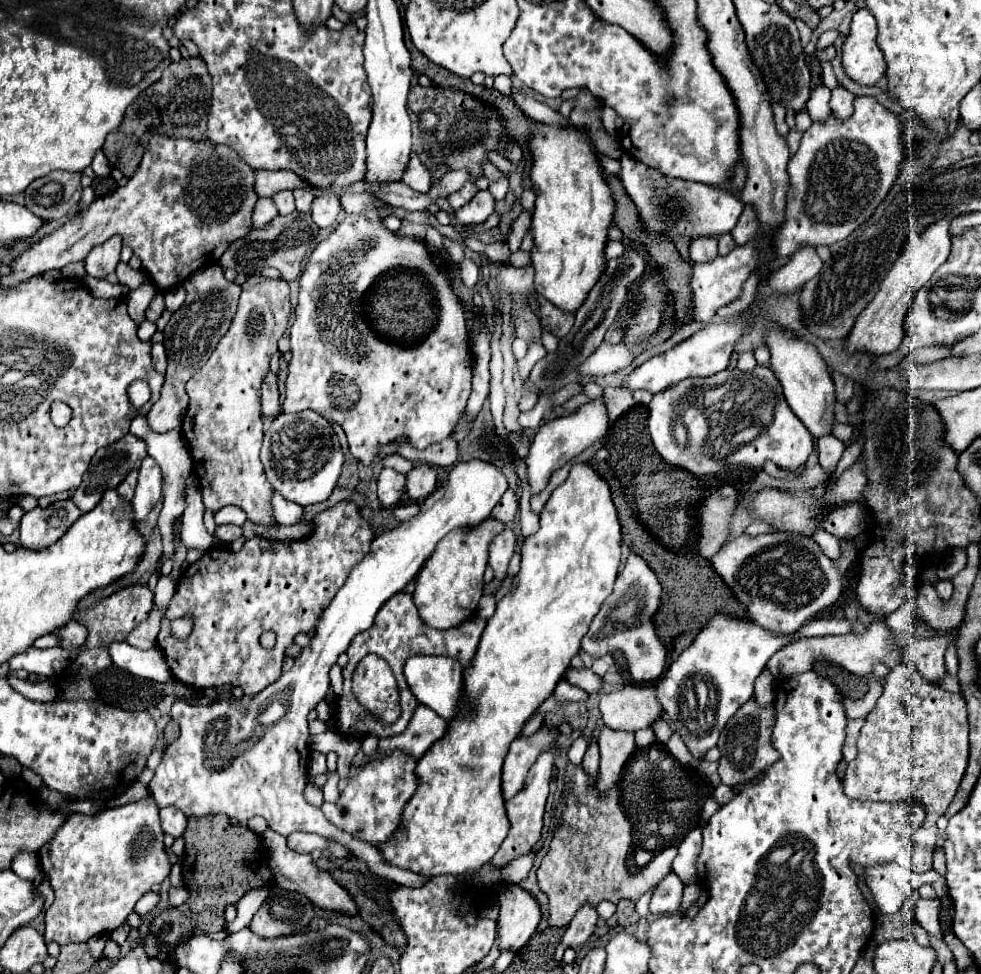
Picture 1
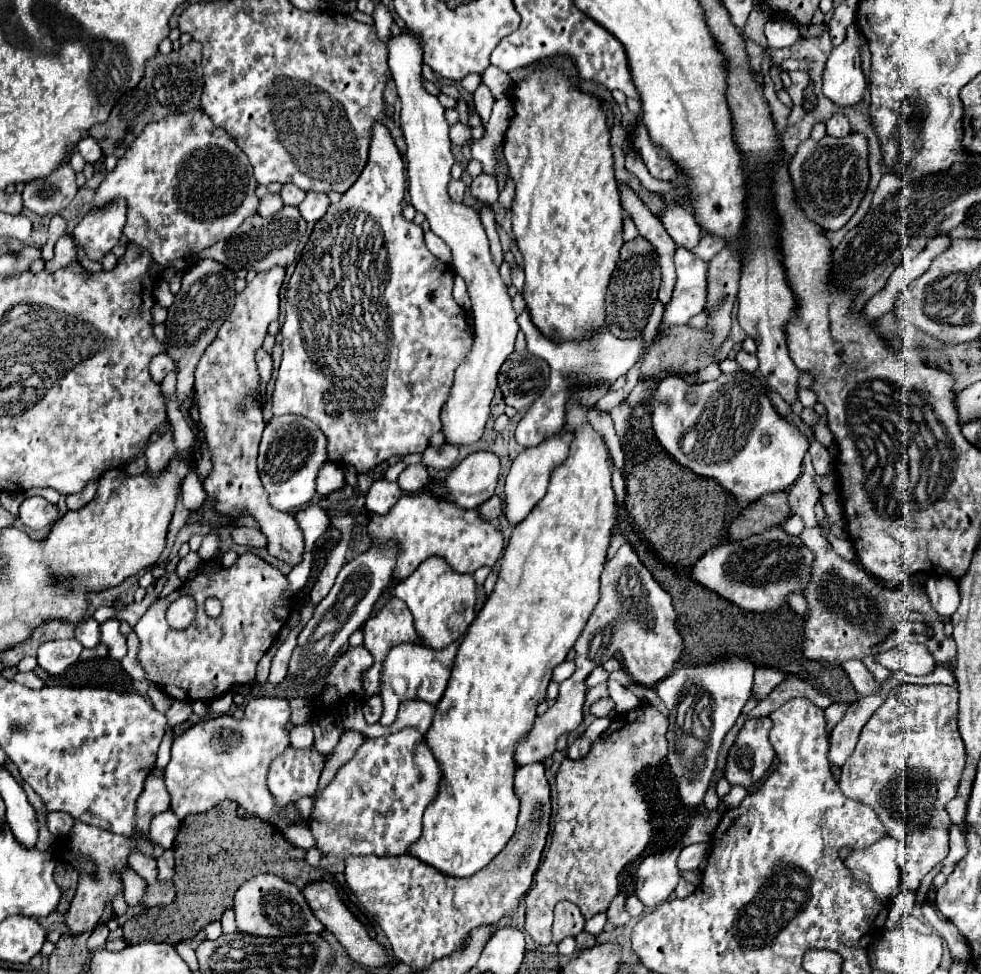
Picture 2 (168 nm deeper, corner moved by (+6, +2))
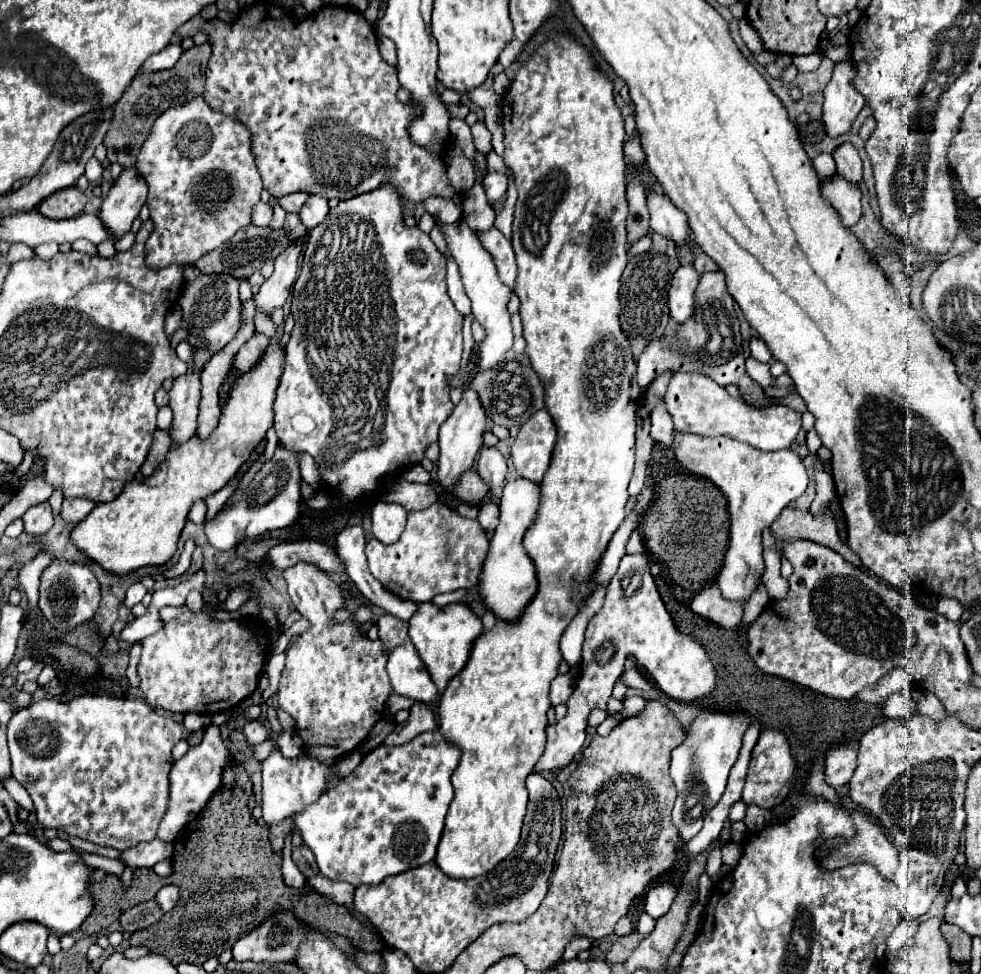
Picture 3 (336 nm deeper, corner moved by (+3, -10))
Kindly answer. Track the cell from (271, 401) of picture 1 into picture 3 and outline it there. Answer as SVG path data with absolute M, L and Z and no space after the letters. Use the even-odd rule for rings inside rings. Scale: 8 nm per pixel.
M254 333L254 337L234 357L234 365L238 367L238 371L248 373L250 369L254 369L260 363L260 357L268 349L268 345L270 345L268 337L264 337L262 333Z

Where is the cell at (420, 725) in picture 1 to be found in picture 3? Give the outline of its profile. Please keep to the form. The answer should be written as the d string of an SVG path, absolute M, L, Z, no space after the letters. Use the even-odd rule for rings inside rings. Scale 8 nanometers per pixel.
M414 703L412 709L410 709L408 721L404 721L402 725L396 725L396 729L384 739L384 745L402 745L402 743L408 743L416 735L420 735L424 731L434 731L436 727L438 727L436 725L436 717L430 711L430 707Z

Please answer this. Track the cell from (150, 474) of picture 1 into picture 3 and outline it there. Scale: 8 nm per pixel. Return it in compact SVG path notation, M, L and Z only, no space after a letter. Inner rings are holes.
M188 371L178 377L170 389L170 409L174 411L174 421L170 425L172 449L180 447L196 433L198 401L200 401L200 371Z

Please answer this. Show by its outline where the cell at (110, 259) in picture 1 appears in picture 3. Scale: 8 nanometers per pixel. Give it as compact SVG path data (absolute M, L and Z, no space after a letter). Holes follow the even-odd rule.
M124 169L120 179L114 181L98 213L100 221L110 233L112 243L120 241L130 231L132 221L146 203L146 195L148 187L144 181L140 181L140 177L136 177L136 169Z

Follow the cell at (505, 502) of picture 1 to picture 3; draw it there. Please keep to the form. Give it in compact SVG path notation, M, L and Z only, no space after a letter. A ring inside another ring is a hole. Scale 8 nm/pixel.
M490 501L490 503L484 503L484 505L480 507L478 521L480 521L480 525L482 525L484 531L492 533L492 531L496 529L496 525L498 525L498 505L492 503L492 501Z

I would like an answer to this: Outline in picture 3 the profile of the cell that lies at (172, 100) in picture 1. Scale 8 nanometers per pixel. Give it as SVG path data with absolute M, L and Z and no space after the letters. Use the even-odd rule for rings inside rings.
M194 45L192 49L184 51L180 61L168 69L168 71L142 71L134 77L130 87L126 89L124 97L114 105L114 117L110 121L110 129L104 137L106 155L110 163L120 163L124 169L130 169L136 161L136 153L140 151L140 145L144 143L144 137L148 137L156 117L164 113L174 103L188 103L194 97L204 93L204 69L210 59L210 45Z

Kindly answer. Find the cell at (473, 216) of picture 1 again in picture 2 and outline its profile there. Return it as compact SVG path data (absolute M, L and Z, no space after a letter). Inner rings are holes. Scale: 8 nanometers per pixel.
M481 173L473 179L473 185L471 185L471 195L475 199L479 199L483 205L493 205L499 197L499 191L497 191L497 181L495 177L487 175L487 173Z

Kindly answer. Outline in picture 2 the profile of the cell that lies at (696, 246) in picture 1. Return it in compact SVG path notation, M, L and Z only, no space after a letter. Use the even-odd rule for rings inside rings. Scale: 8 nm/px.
M671 205L663 213L659 213L659 221L663 223L665 231L671 235L677 247L693 249L701 239L701 227L695 221L693 213L679 205Z

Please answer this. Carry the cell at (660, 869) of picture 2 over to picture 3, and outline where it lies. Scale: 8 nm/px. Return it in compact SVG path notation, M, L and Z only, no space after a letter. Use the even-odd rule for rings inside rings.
M660 881L660 883L654 883L650 885L646 897L644 897L644 909L650 917L654 919L660 919L662 915L668 913L674 897L676 897L678 889L674 883L670 881Z

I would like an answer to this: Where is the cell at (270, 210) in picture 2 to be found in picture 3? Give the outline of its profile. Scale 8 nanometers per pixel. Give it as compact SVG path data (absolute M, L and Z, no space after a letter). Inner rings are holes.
M258 203L252 213L252 223L266 227L270 225L270 221L272 221L272 207L268 203Z

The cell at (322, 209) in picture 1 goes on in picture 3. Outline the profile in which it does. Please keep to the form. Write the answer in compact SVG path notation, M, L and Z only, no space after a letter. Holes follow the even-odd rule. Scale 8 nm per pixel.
M310 195L300 211L300 219L306 225L306 229L314 229L316 225L320 225L326 215L328 215L328 199L316 195Z

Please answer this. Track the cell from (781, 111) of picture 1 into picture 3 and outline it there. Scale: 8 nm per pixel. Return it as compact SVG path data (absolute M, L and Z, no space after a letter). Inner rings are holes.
M743 18L739 21L739 32L742 40L752 53L760 53L764 51L758 33L750 25L747 18Z

